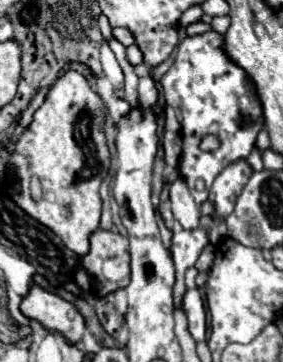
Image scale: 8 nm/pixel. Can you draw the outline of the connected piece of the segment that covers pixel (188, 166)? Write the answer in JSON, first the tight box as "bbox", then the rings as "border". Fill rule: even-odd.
{"bbox":[161,30,265,206],"border":[[[209,30],[205,34],[187,36],[175,54],[173,66],[161,78],[163,96],[167,106],[171,106],[181,122],[183,134],[183,154],[179,162],[179,172],[185,178],[191,196],[201,206],[207,196],[213,180],[229,164],[243,160],[255,148],[257,134],[265,126],[263,108],[249,74],[229,60],[225,52],[225,40],[219,32]],[[213,134],[219,138],[221,146],[213,152],[199,148],[201,140]]]}

